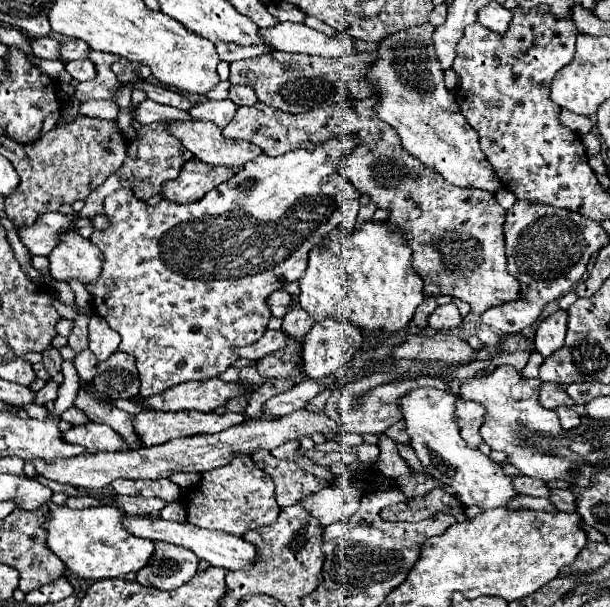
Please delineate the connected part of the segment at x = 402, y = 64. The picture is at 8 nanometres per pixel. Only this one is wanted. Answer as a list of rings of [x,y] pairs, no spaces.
[[[424,23],[380,43],[380,49],[376,51],[380,61],[368,69],[368,79],[378,85],[376,89],[380,95],[376,113],[398,131],[402,147],[408,153],[426,167],[432,167],[448,183],[466,189],[484,189],[494,195],[504,185],[486,155],[482,155],[478,133],[460,115],[454,95],[444,87],[444,73],[434,55],[432,33],[434,27]]]

